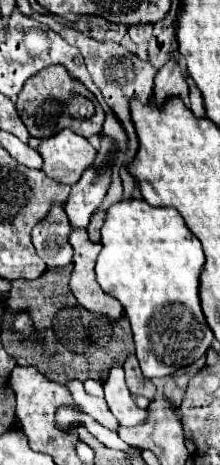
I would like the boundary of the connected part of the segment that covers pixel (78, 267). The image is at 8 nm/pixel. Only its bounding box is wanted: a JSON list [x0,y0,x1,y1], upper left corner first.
[69,231,123,319]

